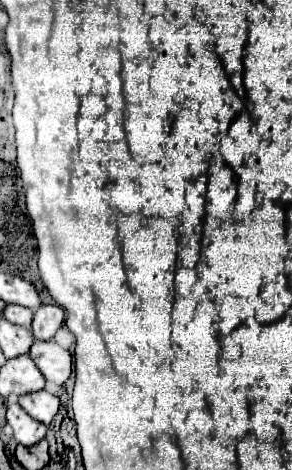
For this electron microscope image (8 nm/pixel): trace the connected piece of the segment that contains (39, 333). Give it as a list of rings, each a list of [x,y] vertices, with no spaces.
[[[41,305],[33,317],[35,339],[49,341],[63,325],[63,309],[59,305]]]

